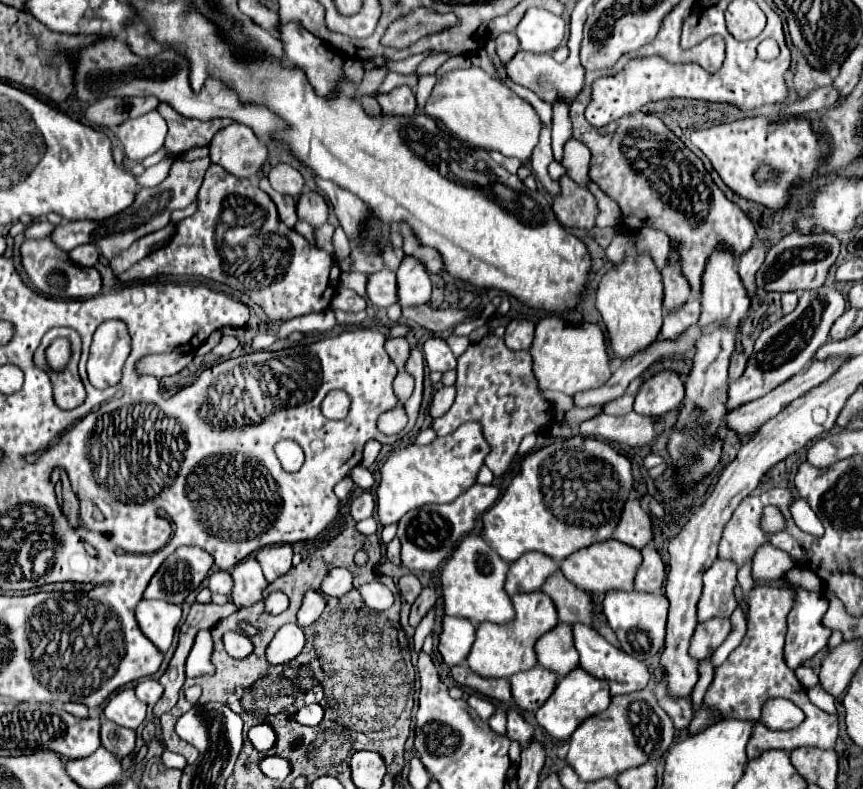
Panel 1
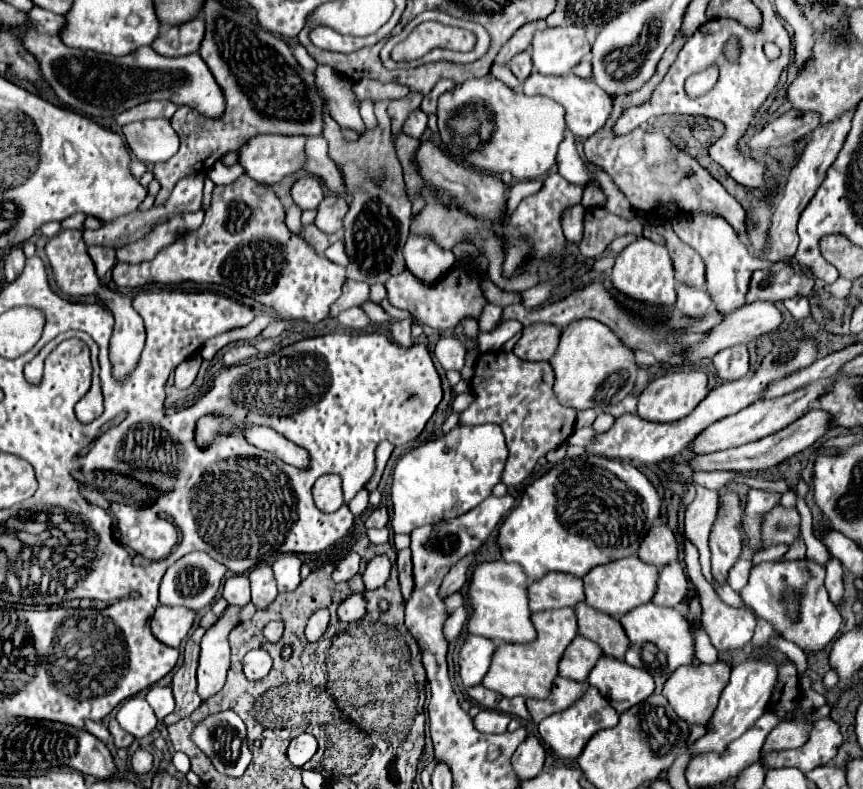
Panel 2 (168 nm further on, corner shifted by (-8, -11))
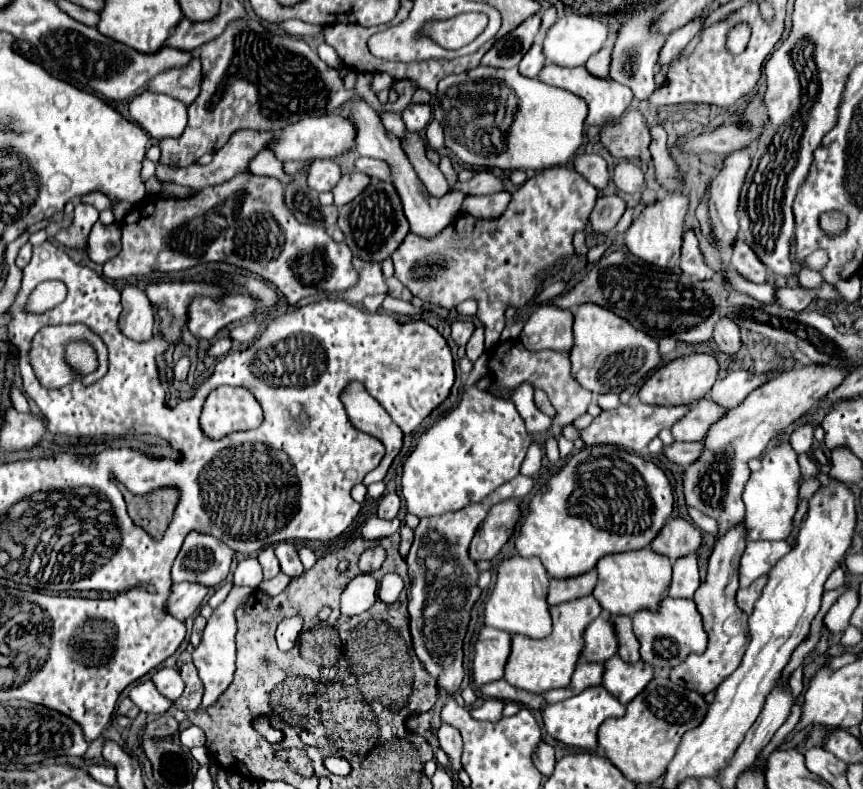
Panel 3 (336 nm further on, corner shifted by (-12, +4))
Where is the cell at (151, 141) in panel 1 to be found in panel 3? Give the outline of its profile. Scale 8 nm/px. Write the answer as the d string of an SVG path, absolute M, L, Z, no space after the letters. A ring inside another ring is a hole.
M144 91L132 99L130 117L158 141L166 137L176 139L186 127L186 105L182 101L174 101L168 95Z

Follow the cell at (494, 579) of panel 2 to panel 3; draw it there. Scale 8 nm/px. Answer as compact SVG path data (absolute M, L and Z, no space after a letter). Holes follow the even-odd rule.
M514 555L508 559L502 559L498 563L496 581L492 587L492 593L486 601L484 609L484 623L494 629L502 629L508 633L522 633L534 639L542 639L550 635L552 631L552 619L548 613L546 593L548 593L548 573L540 565L540 559L536 557L522 557Z

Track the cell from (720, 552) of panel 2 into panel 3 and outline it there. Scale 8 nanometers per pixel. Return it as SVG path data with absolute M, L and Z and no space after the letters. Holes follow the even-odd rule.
M820 365L794 367L752 391L744 403L734 407L726 417L712 425L704 437L704 457L694 461L684 471L684 495L688 505L718 521L718 537L744 521L742 491L750 477L748 461L760 457L770 439L802 417L826 393L836 389L836 385L840 385L846 375L846 369L824 369Z

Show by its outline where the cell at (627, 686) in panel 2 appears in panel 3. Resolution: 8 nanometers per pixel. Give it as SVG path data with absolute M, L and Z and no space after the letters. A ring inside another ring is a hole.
M614 655L612 659L604 661L602 685L614 697L618 697L622 705L626 705L648 685L652 677L654 677L654 667L648 665L646 661L628 663L622 661L618 655Z

